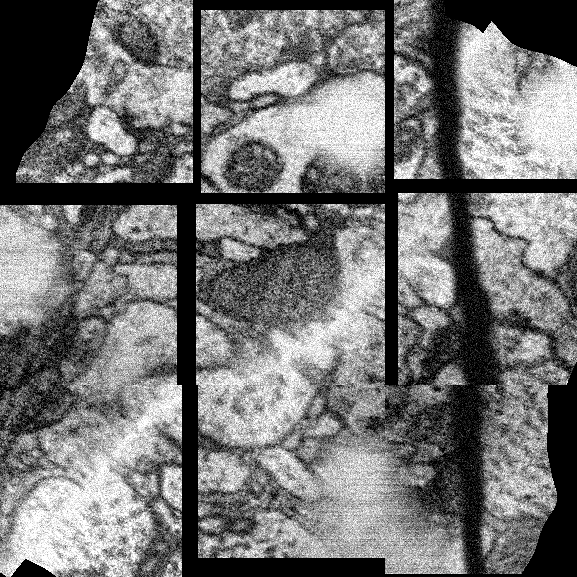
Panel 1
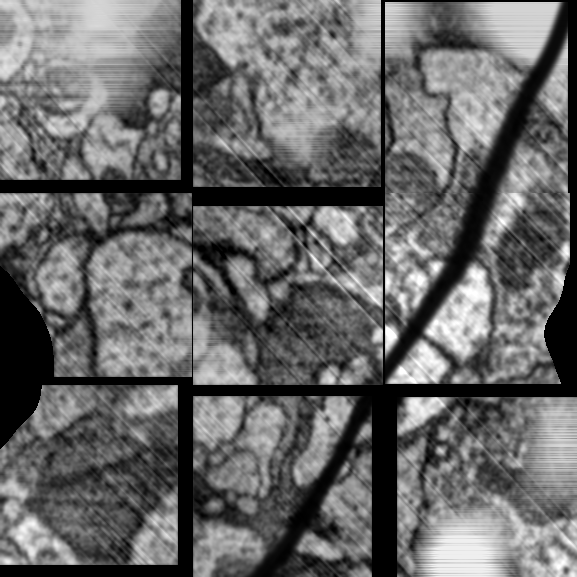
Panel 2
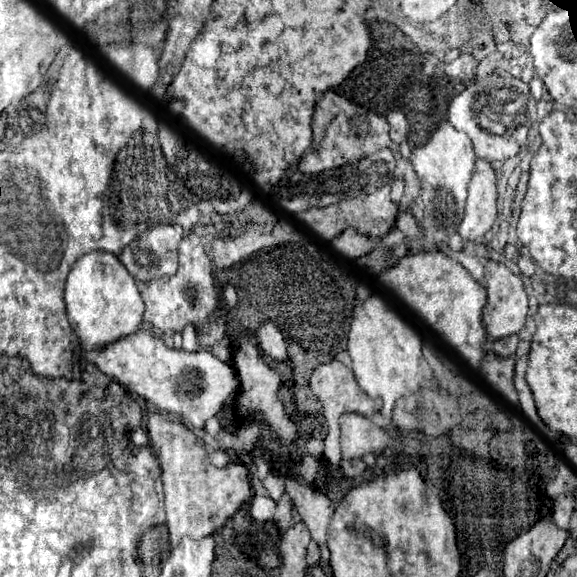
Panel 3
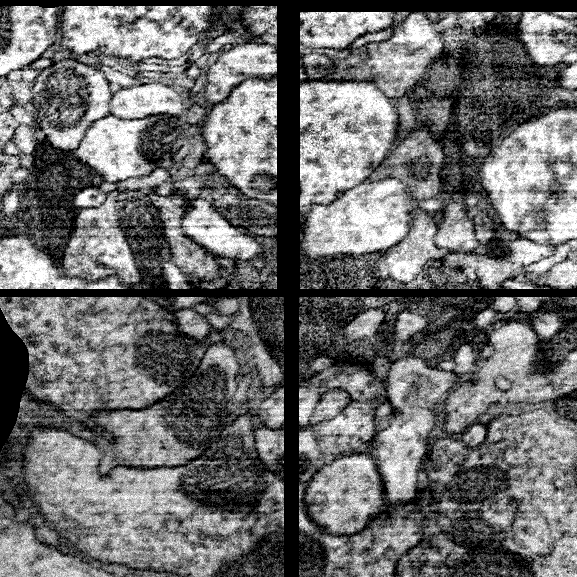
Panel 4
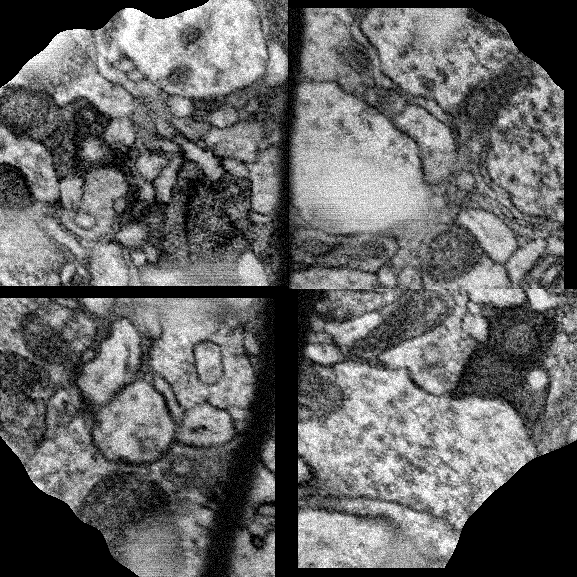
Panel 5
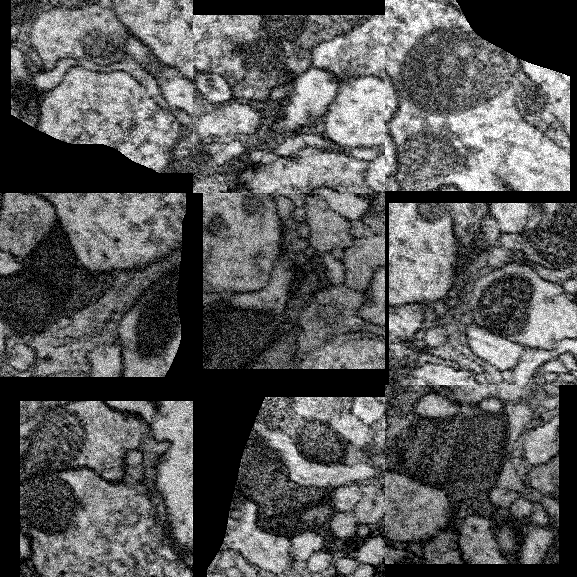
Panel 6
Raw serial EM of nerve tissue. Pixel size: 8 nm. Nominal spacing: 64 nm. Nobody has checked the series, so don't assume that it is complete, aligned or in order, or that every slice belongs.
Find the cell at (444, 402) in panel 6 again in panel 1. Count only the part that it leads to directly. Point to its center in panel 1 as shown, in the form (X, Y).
(235, 251)

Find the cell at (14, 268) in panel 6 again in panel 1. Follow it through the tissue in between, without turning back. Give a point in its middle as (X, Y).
(420, 475)

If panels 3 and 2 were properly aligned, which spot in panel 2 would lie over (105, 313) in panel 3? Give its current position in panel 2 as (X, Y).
(453, 315)

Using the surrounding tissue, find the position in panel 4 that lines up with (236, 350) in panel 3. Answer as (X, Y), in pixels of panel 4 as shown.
(379, 351)

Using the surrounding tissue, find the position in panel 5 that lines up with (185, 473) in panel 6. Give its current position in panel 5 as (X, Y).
(315, 533)

